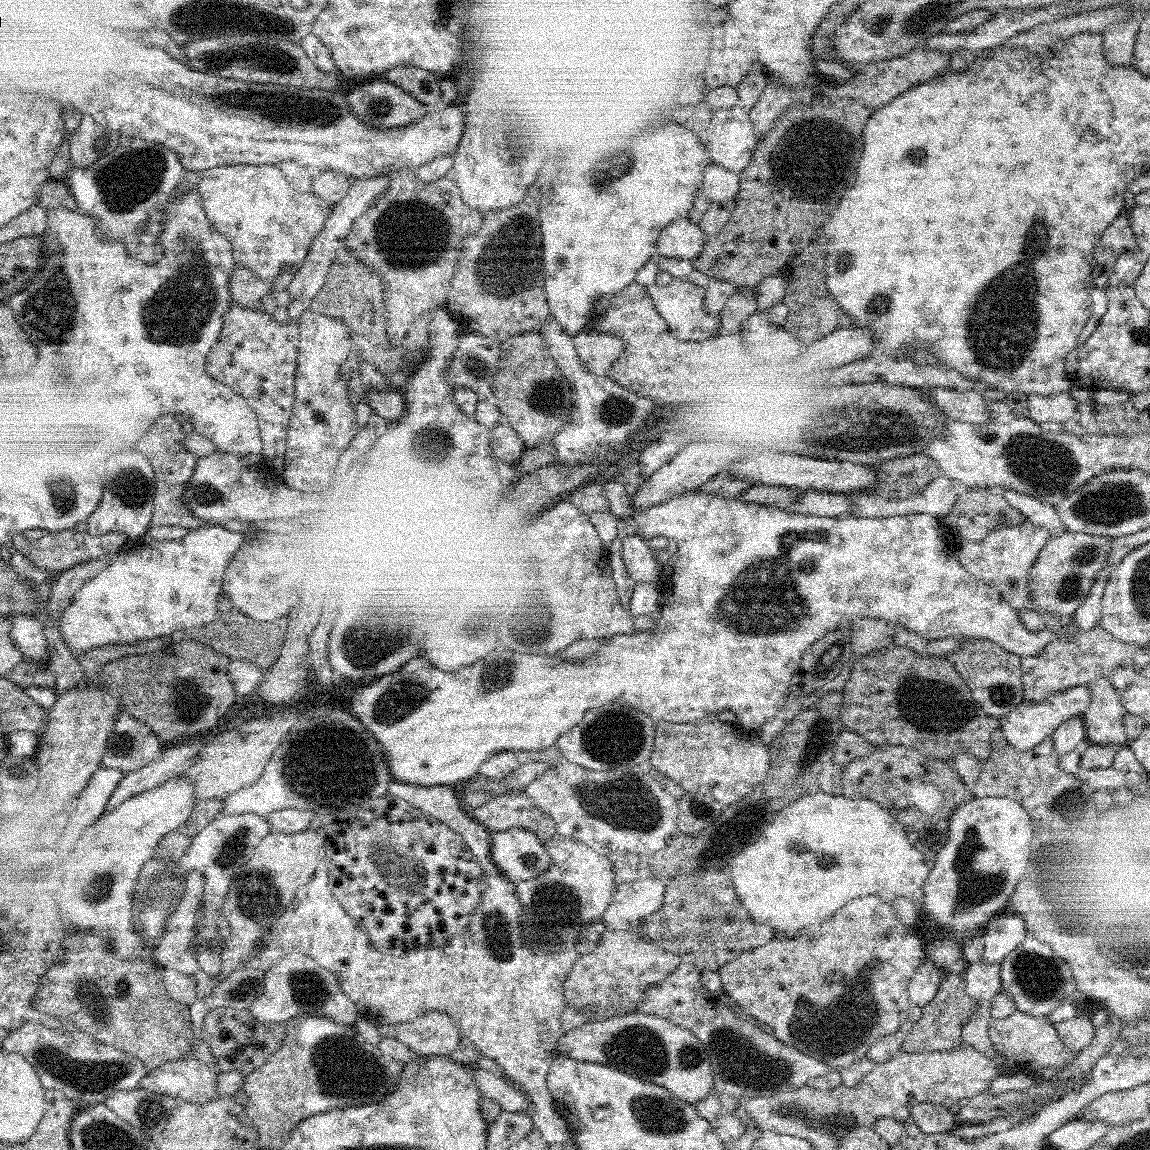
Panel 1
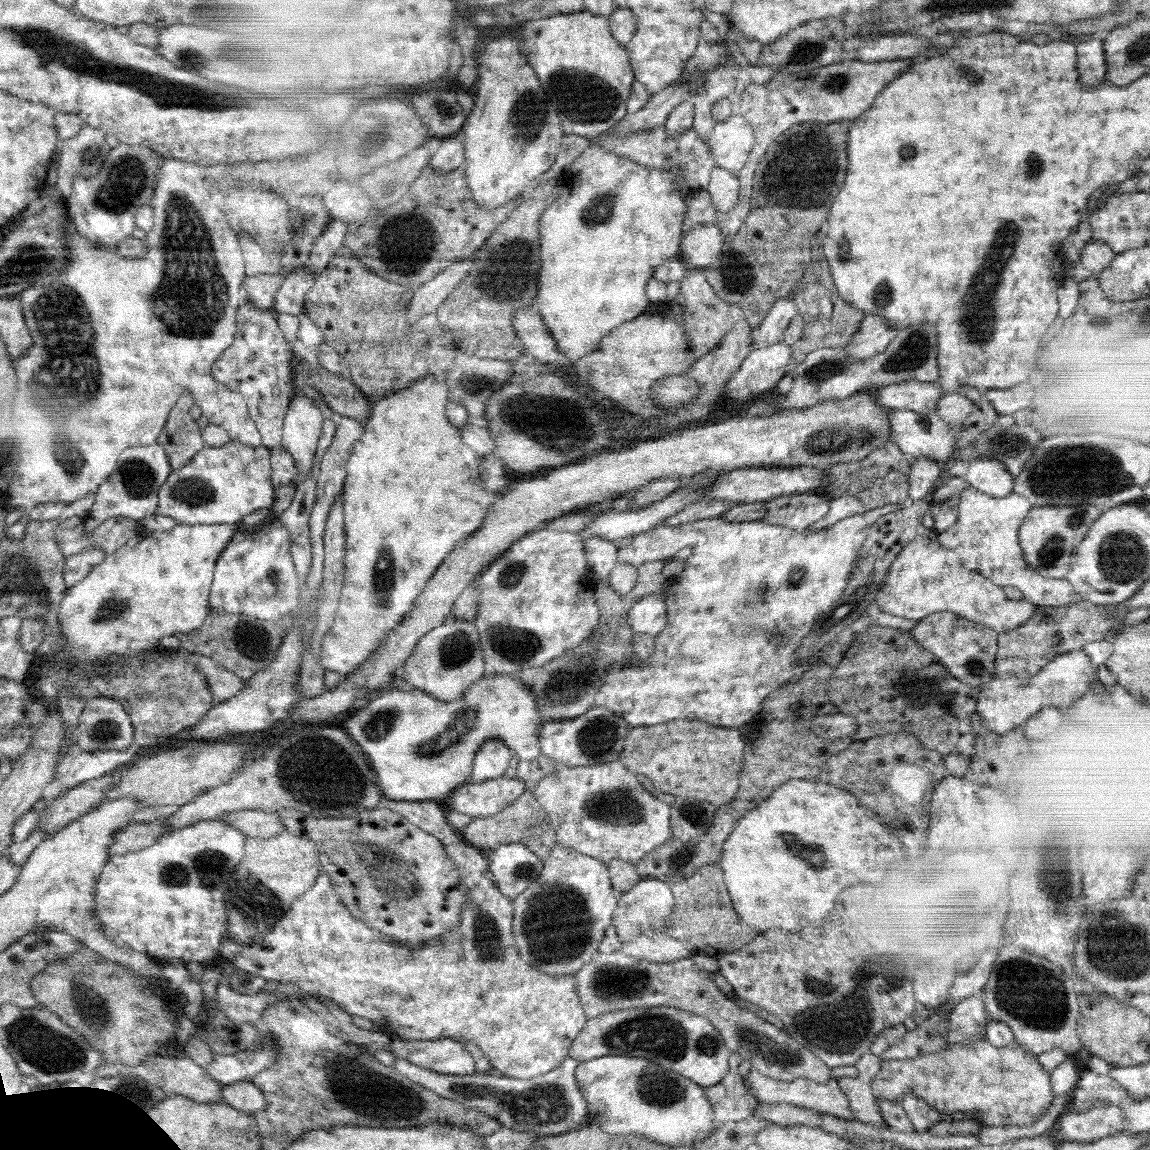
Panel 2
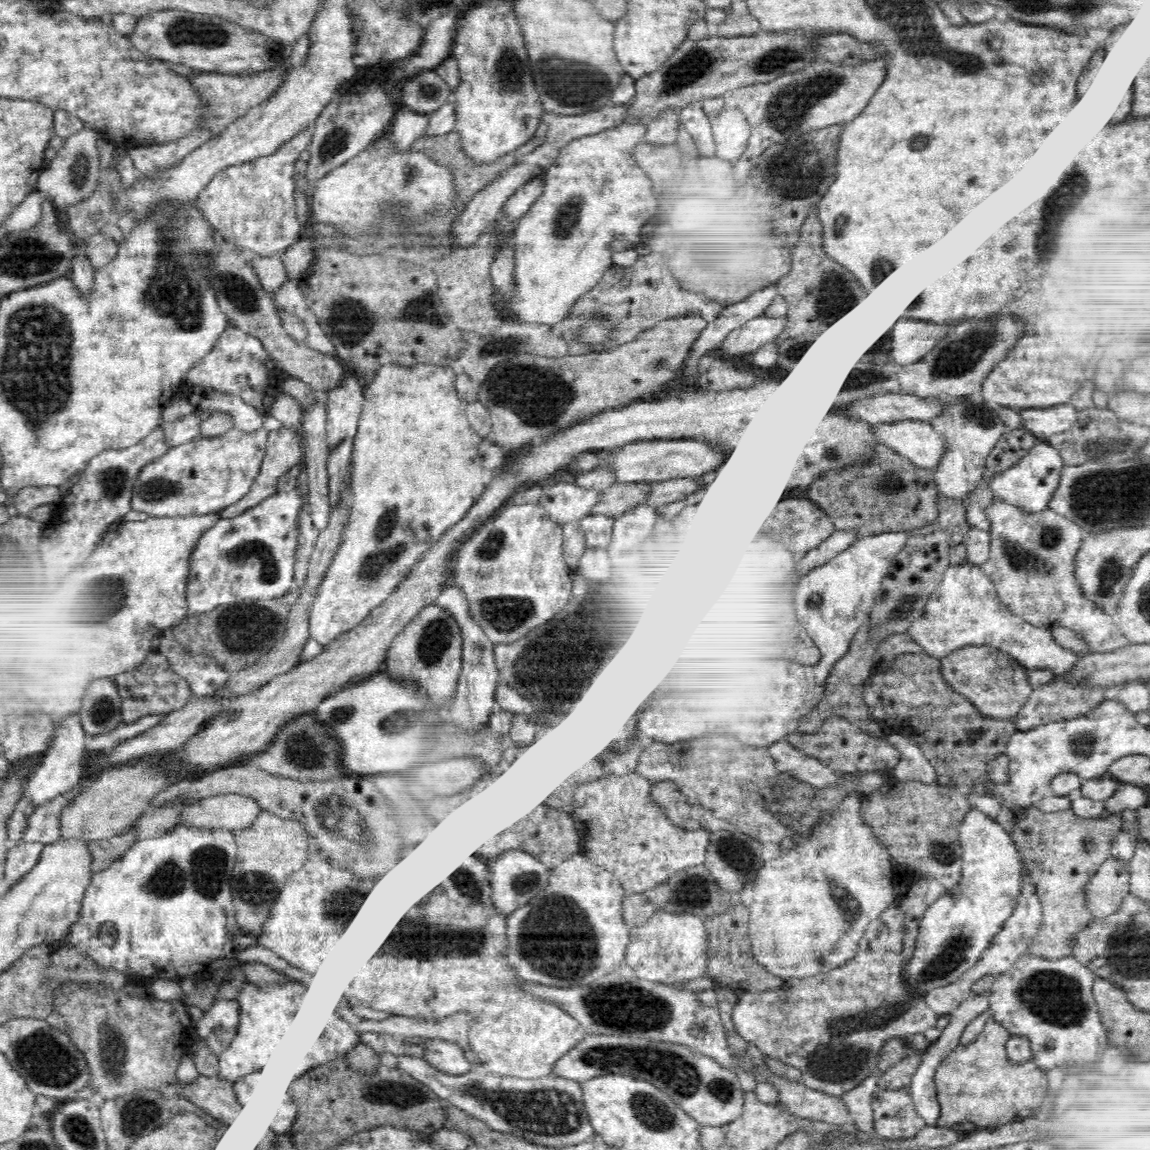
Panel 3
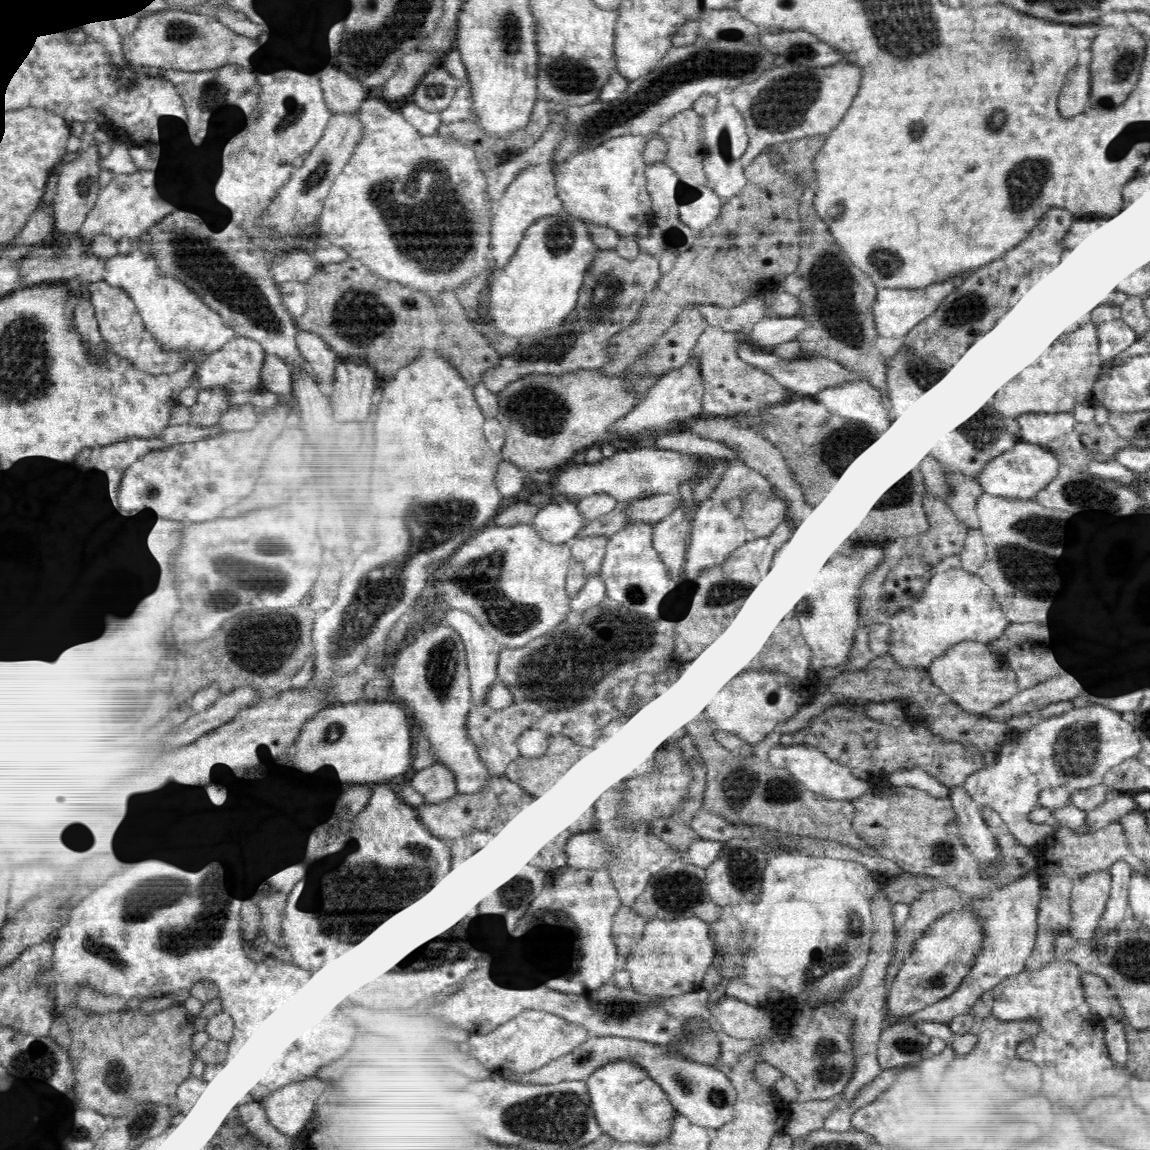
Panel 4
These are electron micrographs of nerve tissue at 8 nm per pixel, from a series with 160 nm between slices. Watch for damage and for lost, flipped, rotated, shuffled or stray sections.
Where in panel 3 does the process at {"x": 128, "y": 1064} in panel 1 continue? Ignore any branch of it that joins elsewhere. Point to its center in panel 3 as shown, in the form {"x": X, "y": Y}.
{"x": 52, "y": 1064}

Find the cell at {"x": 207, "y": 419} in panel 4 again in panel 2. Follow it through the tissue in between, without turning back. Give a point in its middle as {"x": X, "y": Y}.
{"x": 180, "y": 439}

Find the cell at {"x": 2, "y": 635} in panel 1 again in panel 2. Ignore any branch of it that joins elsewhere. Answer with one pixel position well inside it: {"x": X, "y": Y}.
{"x": 0, "y": 654}

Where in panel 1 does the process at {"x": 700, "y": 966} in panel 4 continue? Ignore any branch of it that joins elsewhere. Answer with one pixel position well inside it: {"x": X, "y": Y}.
{"x": 633, "y": 900}

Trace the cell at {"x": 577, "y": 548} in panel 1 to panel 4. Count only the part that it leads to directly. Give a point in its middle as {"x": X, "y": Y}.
{"x": 514, "y": 580}

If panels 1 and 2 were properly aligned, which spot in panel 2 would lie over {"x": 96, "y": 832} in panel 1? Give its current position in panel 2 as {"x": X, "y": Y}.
{"x": 70, "y": 818}

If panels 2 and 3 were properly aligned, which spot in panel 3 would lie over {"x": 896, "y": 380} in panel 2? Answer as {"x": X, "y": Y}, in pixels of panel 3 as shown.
{"x": 921, "y": 392}

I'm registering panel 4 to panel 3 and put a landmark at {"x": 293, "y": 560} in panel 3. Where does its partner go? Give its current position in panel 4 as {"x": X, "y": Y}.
{"x": 303, "y": 565}

